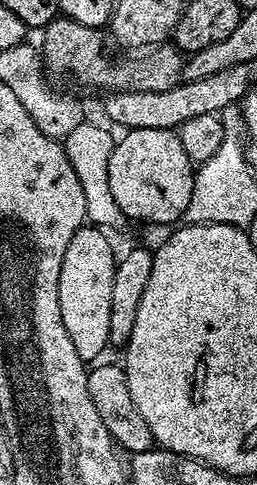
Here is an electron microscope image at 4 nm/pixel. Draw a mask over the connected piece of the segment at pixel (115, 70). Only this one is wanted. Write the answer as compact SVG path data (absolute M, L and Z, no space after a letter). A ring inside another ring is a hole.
M57 17L43 28L44 47L42 63L56 75L65 75L84 87L93 87L99 93L113 91L145 91L162 93L181 82L184 74L185 56L175 45L157 45L143 53L128 53L125 59L108 59L104 52L101 32L90 25L82 25L73 19Z

